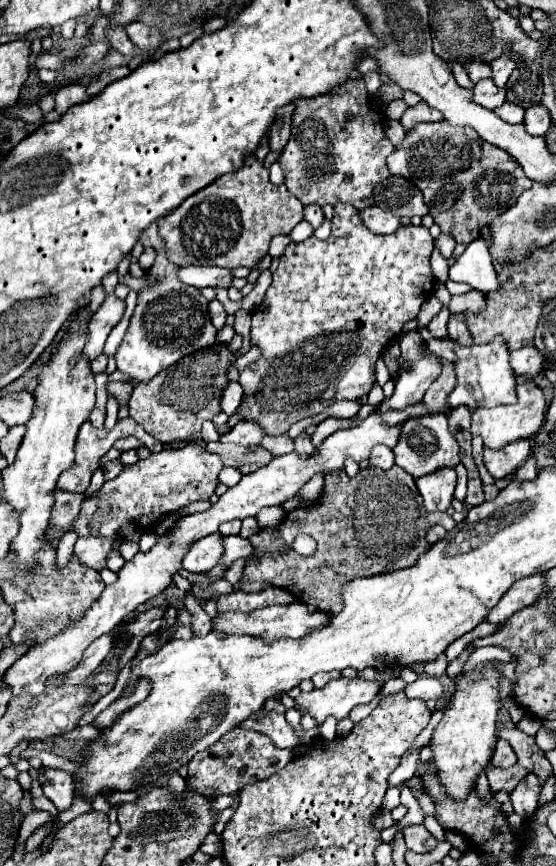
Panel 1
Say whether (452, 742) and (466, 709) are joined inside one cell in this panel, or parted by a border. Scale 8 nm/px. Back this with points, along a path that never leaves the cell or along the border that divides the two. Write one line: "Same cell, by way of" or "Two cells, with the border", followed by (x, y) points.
Same cell, by way of (467, 728)

